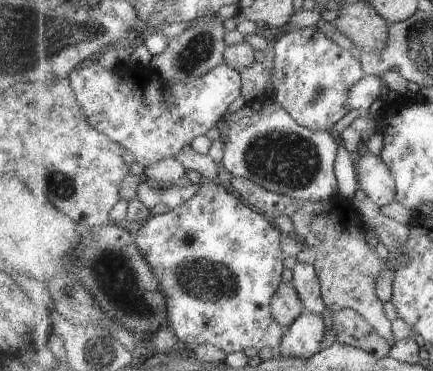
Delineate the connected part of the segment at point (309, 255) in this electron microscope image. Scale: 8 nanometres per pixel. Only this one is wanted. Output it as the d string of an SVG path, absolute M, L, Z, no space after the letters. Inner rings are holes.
M233 176L230 180L233 192L239 194L239 196L247 203L252 209L256 209L257 212L266 215L267 217L274 219L279 216L289 217L294 226L295 232L303 243L302 251L296 256L298 262L309 263L315 266L317 274L322 288L322 296L324 297L325 304L333 312L337 312L346 308L352 308L362 314L385 340L388 340L392 346L397 341L393 341L393 326L392 320L387 318L385 314L385 306L381 301L381 298L377 296L375 292L375 280L377 280L377 274L381 274L381 271L386 267L387 262L383 262L383 258L377 254L375 247L366 239L364 230L366 225L363 222L355 220L349 207L341 201L340 194L335 196L333 200L327 201L308 201L299 200L284 195L275 191L270 191L260 184L254 183L251 179L241 178Z

